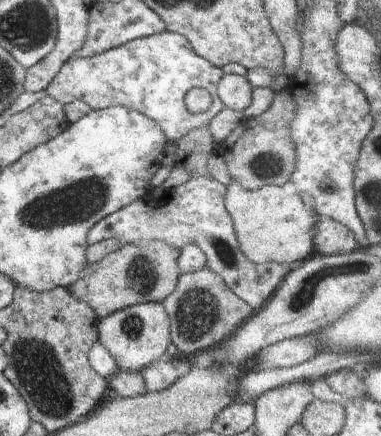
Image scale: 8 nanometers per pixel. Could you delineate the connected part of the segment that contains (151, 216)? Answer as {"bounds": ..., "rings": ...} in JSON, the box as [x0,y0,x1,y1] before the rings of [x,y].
{"bounds":[86,175,294,312],"rings":[[[197,175],[181,186],[165,190],[161,198],[136,200],[102,218],[91,227],[86,236],[87,242],[94,245],[107,239],[123,241],[125,244],[140,240],[161,241],[179,250],[187,245],[198,246],[207,257],[206,266],[218,274],[255,312],[259,311],[294,266],[277,263],[258,265],[246,258],[224,203],[226,192],[226,186],[213,177]]]}

